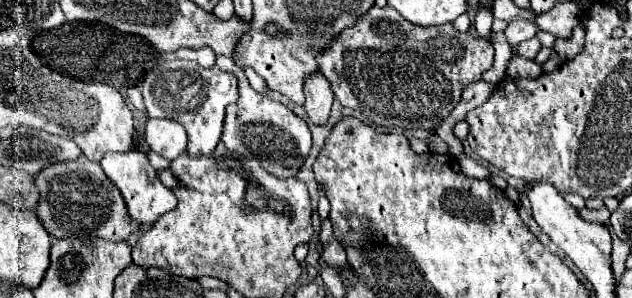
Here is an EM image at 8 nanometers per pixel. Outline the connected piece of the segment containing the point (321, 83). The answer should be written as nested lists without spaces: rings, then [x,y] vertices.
[[[312,72],[304,82],[304,94],[306,94],[306,112],[314,124],[326,124],[330,116],[330,106],[334,102],[332,84],[328,78],[320,72]]]

